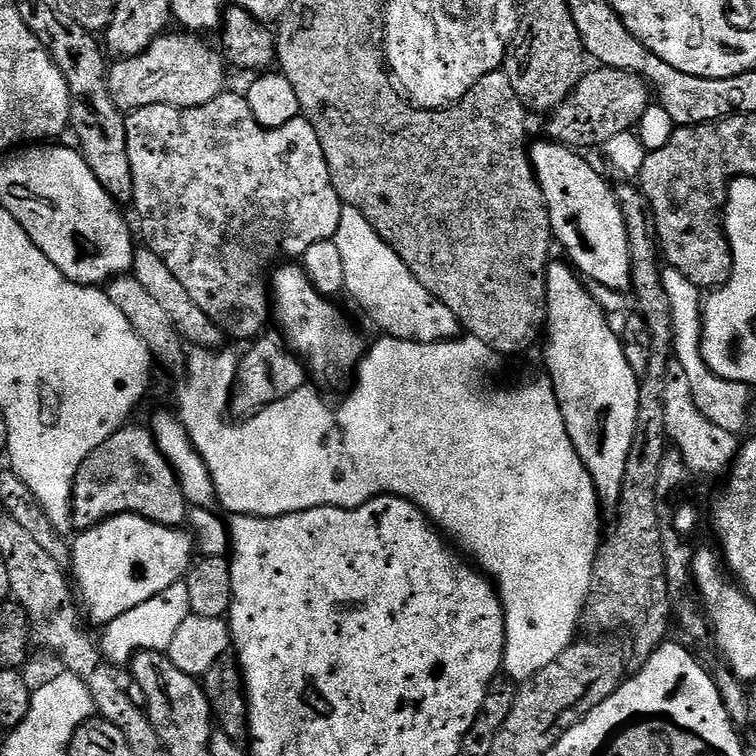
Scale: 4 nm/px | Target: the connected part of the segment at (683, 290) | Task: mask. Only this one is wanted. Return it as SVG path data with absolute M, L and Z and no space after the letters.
M665 267L663 273L662 286L666 286L666 294L670 294L670 306L674 314L674 327L676 328L674 358L678 362L682 362L682 367L686 369L686 375L690 377L690 390L694 398L694 406L698 406L698 410L702 414L706 414L706 418L710 418L710 422L714 422L714 426L722 426L722 430L740 434L740 431L746 426L749 427L750 424L748 418L750 389L747 384L718 378L710 370L710 366L706 366L703 348L700 345L700 339L704 337L704 304L702 303L701 289L696 288L694 282L690 282L690 278L686 278L686 274L682 274L678 270Z

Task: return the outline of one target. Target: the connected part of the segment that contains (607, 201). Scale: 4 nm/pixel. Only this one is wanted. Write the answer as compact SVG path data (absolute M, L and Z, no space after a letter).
M547 138L533 143L530 148L532 168L536 171L538 182L542 186L542 194L546 198L546 206L552 223L552 234L557 245L564 247L564 252L569 256L571 267L585 281L593 280L604 288L613 288L620 292L632 283L632 263L628 249L628 235L622 218L622 210L616 201L613 185L607 184L586 161L579 151L567 148L564 144L553 142Z

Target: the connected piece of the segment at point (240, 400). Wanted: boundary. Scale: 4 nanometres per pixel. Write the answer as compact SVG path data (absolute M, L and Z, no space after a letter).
M277 337L257 339L244 356L237 361L236 382L229 398L229 413L236 418L246 418L267 405L297 392L308 380L308 372L298 356Z

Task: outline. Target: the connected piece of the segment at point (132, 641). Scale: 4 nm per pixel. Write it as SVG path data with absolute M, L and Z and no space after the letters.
M183 582L170 586L170 590L162 590L162 594L154 594L150 602L142 602L142 606L134 606L134 610L126 610L118 618L114 618L108 624L103 625L104 637L99 637L98 643L104 659L113 666L127 665L137 652L163 652L167 653L170 642L174 642L174 634L178 634L178 626L186 622L186 618L192 615L190 610L190 594L186 591Z

